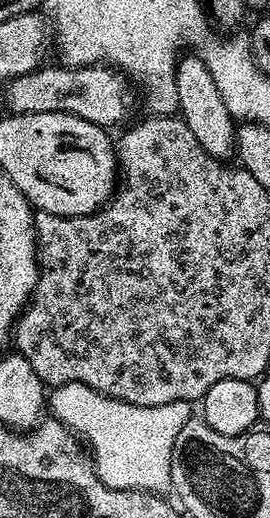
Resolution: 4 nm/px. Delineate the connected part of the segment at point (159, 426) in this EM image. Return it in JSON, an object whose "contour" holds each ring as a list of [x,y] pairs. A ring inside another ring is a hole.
{"contour":[[[71,382],[65,386],[55,387],[47,395],[46,406],[51,417],[73,434],[88,437],[92,445],[91,457],[94,459],[96,475],[115,490],[147,490],[149,494],[163,495],[172,484],[170,476],[170,460],[174,452],[174,440],[178,440],[178,432],[182,432],[182,424],[186,424],[194,416],[194,406],[190,402],[175,402],[174,404],[158,404],[157,406],[139,406],[126,404],[117,398],[107,398],[97,390],[91,390],[86,384]]]}

